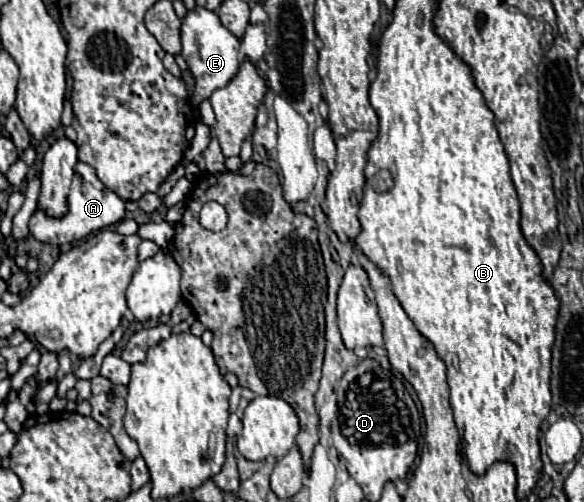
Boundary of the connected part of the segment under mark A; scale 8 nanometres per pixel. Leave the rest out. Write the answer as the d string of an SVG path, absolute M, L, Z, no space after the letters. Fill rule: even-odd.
M79 161L75 165L75 177L69 193L69 213L63 219L49 219L49 217L43 219L43 213L35 211L29 219L29 231L37 241L45 241L51 245L65 245L79 241L109 225L115 225L123 221L123 217L125 217L125 203L97 179L93 167Z

